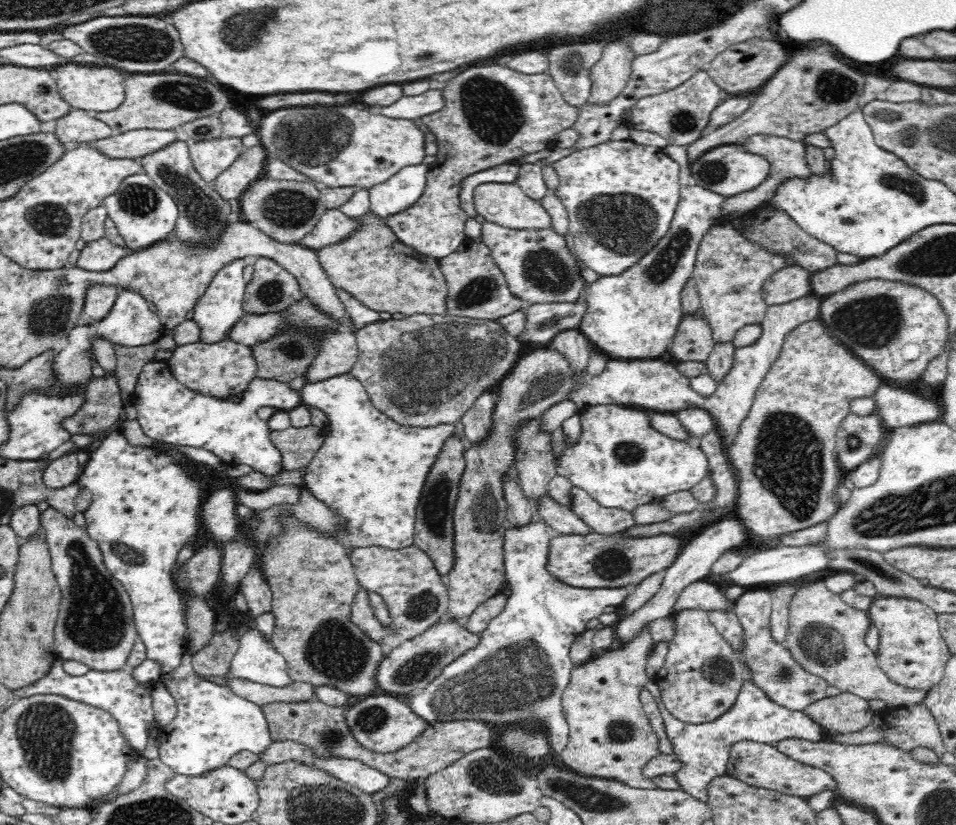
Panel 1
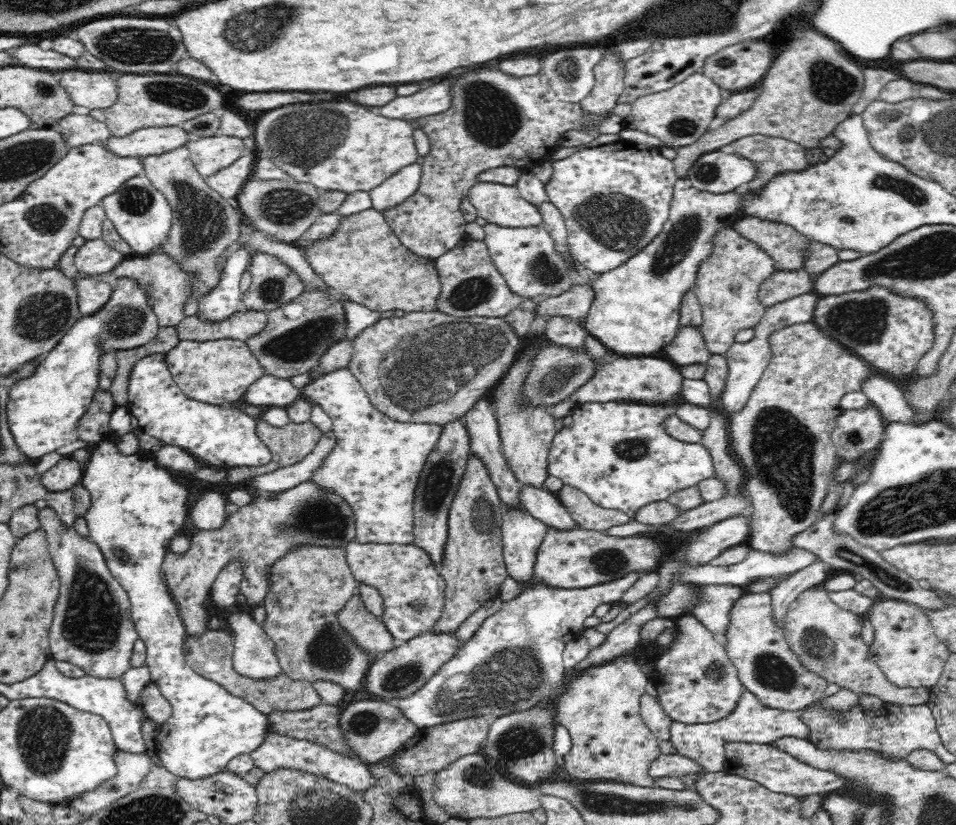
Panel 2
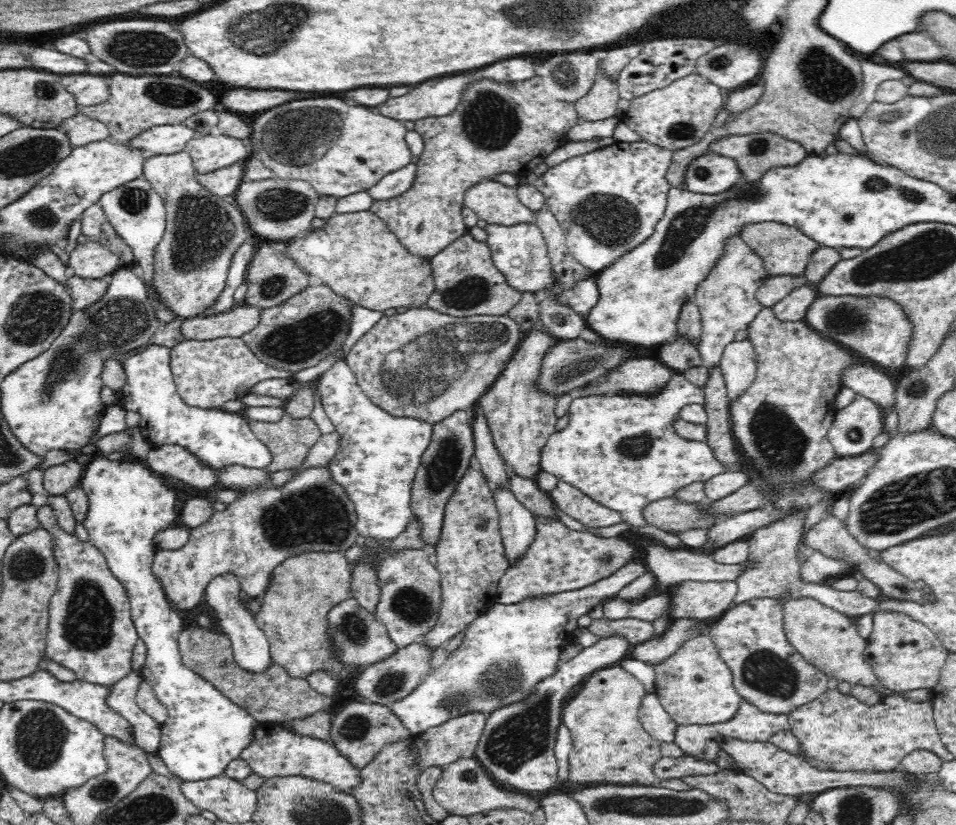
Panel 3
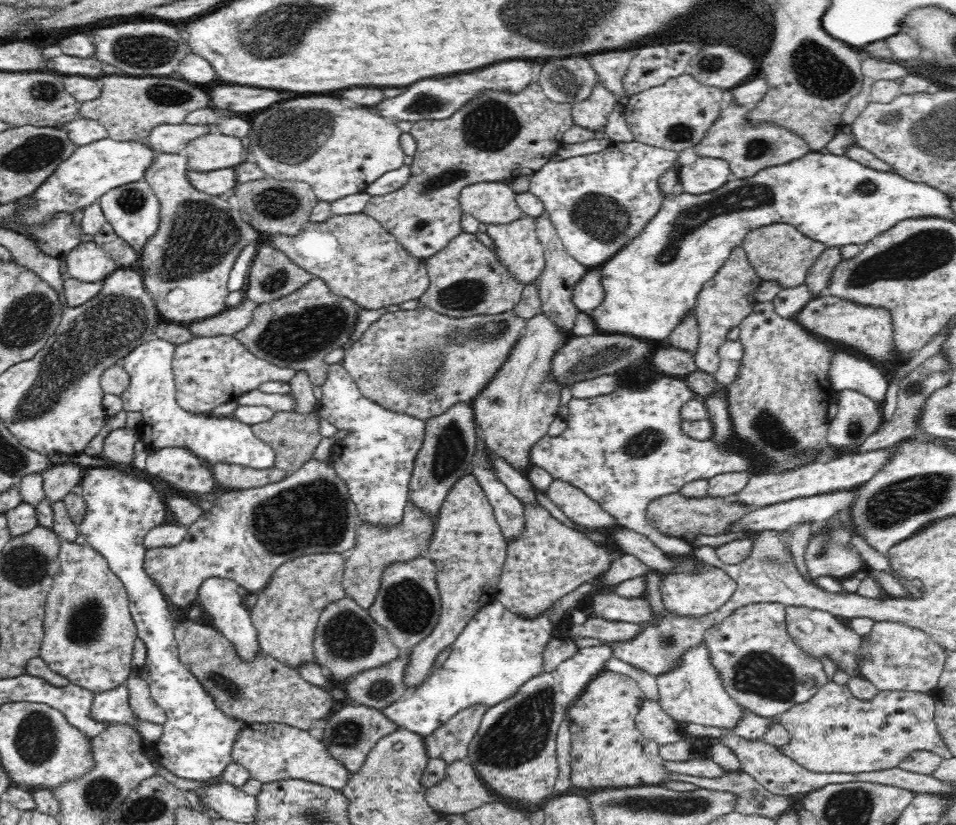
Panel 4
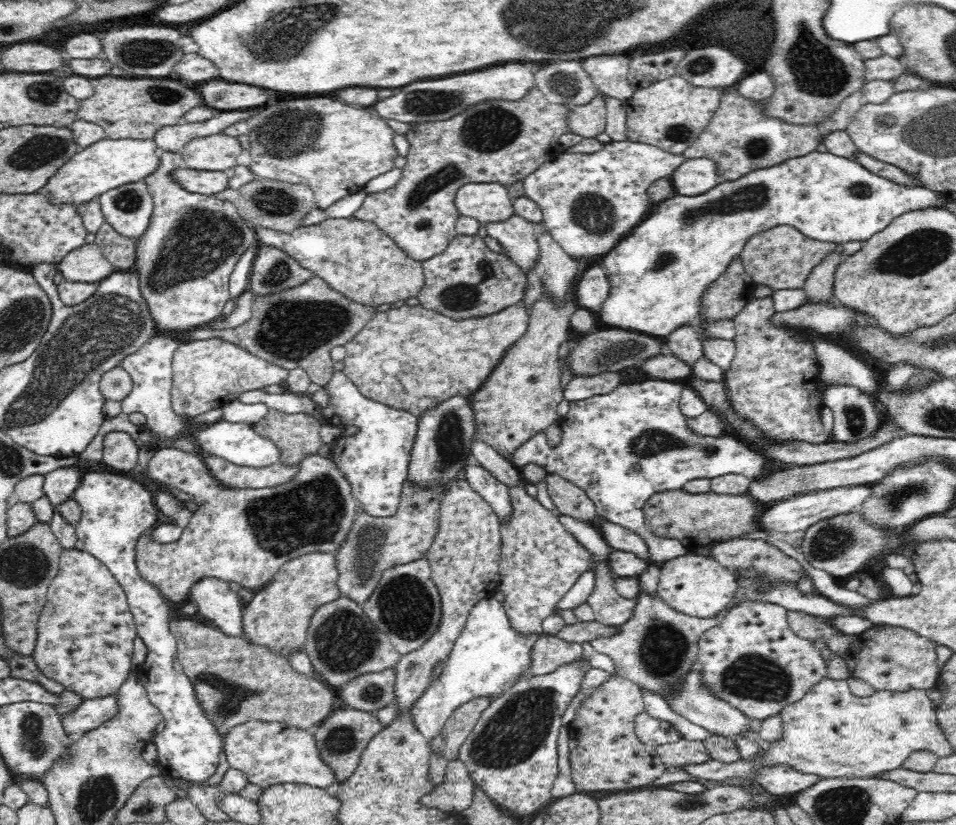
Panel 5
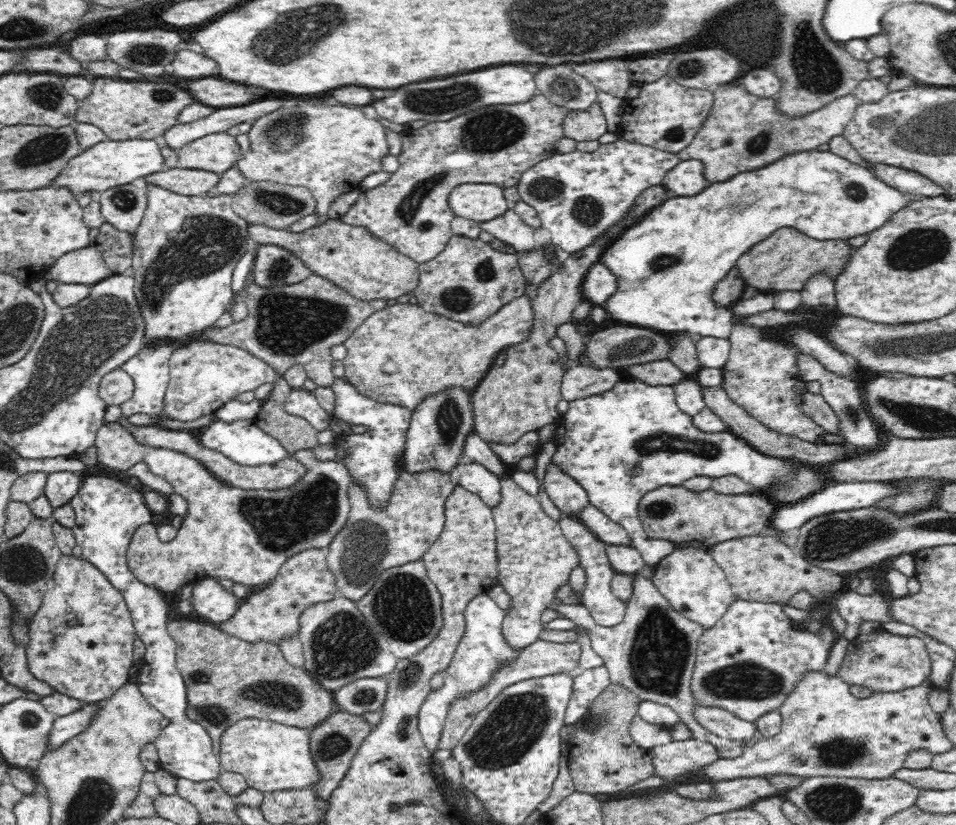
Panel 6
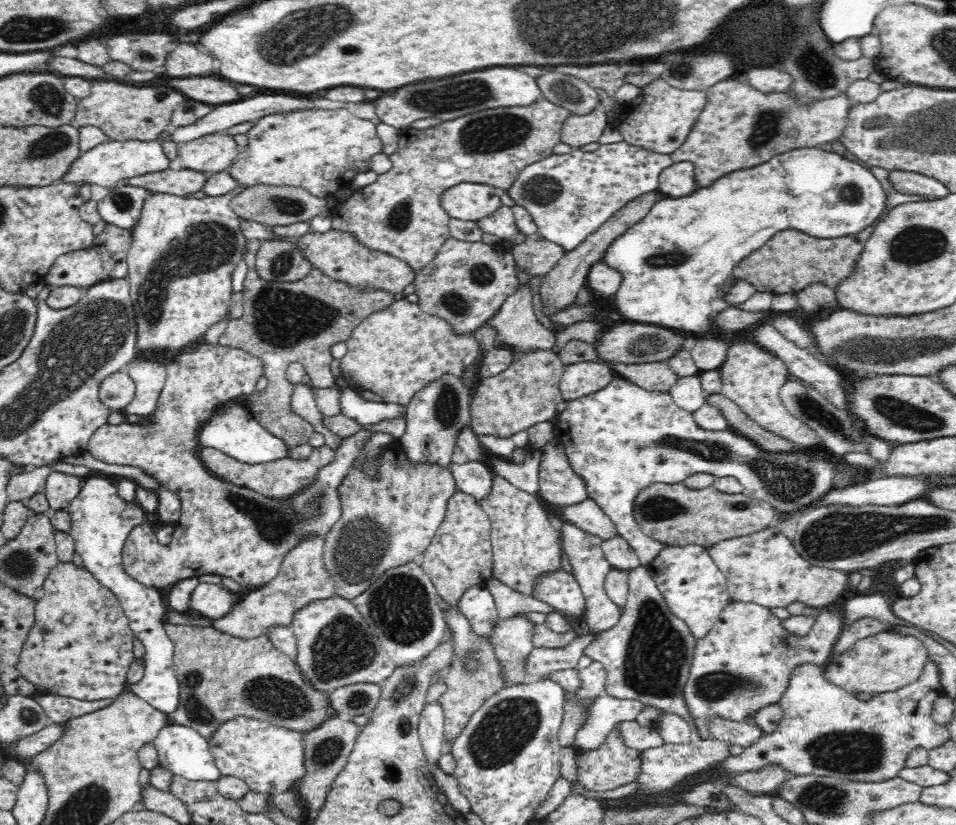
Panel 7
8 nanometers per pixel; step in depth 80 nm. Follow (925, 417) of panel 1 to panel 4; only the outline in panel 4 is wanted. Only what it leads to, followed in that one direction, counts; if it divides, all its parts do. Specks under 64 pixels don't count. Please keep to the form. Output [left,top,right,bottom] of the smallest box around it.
[829,351,891,403]

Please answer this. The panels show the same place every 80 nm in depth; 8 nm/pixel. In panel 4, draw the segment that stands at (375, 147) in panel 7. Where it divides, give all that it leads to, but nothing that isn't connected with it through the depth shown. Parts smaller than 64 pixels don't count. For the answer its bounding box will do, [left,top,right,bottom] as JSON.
[249,96,406,202]

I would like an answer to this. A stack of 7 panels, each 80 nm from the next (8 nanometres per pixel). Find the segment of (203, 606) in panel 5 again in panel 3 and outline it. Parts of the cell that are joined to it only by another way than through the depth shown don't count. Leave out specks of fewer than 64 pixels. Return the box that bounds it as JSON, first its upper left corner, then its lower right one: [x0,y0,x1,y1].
[205,572,274,675]

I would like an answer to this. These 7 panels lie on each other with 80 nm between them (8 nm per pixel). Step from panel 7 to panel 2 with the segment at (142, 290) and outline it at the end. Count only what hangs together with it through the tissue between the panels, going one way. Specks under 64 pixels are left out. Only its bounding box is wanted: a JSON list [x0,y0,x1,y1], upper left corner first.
[142,146,245,317]

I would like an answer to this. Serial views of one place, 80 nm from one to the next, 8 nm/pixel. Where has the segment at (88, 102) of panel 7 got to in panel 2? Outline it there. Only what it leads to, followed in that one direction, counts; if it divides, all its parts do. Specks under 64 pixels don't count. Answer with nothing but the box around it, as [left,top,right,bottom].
[89,72,226,137]

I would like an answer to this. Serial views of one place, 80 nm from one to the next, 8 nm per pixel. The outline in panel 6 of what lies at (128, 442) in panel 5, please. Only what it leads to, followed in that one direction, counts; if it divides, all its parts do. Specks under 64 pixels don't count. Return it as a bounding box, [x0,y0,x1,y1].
[94,422,350,598]

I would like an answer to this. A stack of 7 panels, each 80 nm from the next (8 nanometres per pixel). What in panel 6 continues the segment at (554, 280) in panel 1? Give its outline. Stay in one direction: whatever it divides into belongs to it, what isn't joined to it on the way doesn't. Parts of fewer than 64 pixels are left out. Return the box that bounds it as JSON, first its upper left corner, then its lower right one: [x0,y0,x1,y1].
[481,210,536,255]

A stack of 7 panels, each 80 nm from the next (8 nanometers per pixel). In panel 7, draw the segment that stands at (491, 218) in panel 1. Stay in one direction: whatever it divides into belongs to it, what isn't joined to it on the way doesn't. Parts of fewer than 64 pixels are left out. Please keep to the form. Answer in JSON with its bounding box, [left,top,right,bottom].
[441,182,503,222]

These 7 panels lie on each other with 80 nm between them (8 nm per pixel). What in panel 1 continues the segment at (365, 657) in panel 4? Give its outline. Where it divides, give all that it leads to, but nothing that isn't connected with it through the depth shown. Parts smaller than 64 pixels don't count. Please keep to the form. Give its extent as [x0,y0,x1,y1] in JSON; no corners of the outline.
[351,588,388,642]

